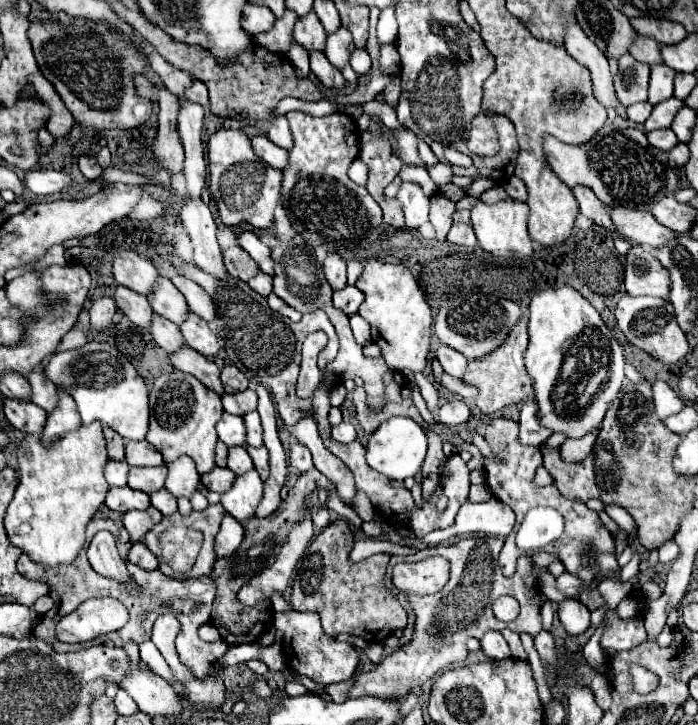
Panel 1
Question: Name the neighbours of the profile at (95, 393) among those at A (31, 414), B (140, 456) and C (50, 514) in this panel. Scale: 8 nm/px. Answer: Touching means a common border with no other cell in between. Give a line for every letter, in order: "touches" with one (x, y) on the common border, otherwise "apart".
A: apart
B: touches (134, 440)
C: touches (78, 409)

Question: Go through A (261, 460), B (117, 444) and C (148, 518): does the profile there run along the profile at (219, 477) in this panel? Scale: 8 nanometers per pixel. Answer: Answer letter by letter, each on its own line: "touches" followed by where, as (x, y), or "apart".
A: apart
B: apart
C: apart

